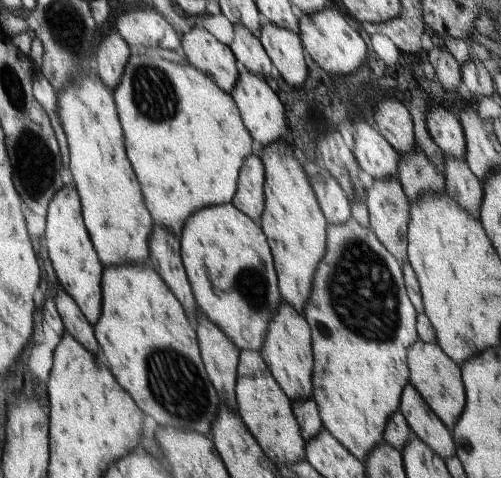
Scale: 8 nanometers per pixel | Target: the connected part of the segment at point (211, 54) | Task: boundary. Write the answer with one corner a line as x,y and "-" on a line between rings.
197,26
190,32
181,34
181,45
192,66
212,78
224,92
231,94
239,73
236,69
236,57
229,45

